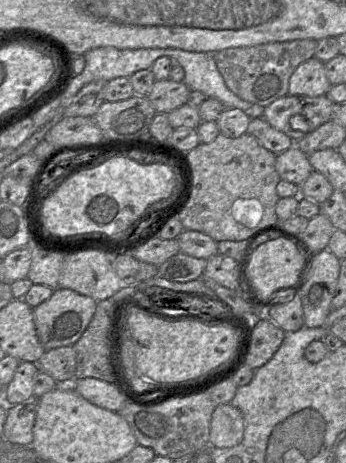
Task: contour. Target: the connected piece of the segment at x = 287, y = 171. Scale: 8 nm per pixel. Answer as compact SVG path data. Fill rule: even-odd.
M295 145L277 155L276 170L281 180L298 186L301 186L314 171L308 155Z

